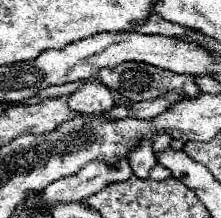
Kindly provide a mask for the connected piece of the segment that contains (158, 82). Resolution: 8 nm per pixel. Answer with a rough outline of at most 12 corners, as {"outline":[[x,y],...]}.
{"outline":[[128,61],[98,73],[130,101],[200,95],[192,75]]}

